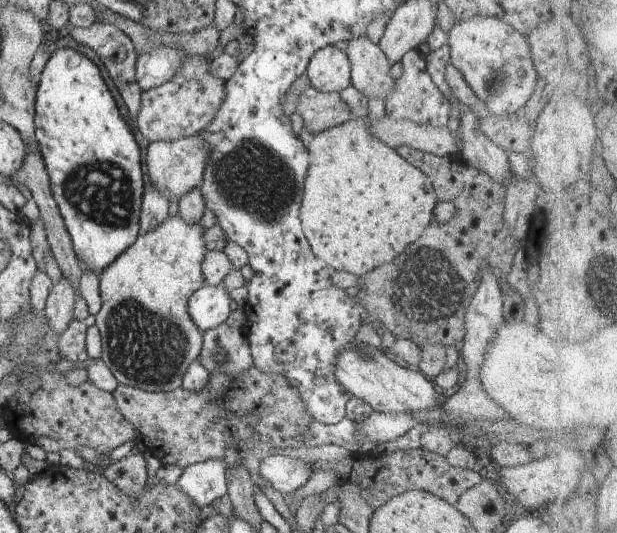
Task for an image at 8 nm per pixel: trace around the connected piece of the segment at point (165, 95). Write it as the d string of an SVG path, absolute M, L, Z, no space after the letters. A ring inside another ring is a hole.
M188 54L181 68L158 87L143 90L137 115L138 131L150 142L172 142L195 136L216 117L227 94L227 80L210 74L208 55Z

